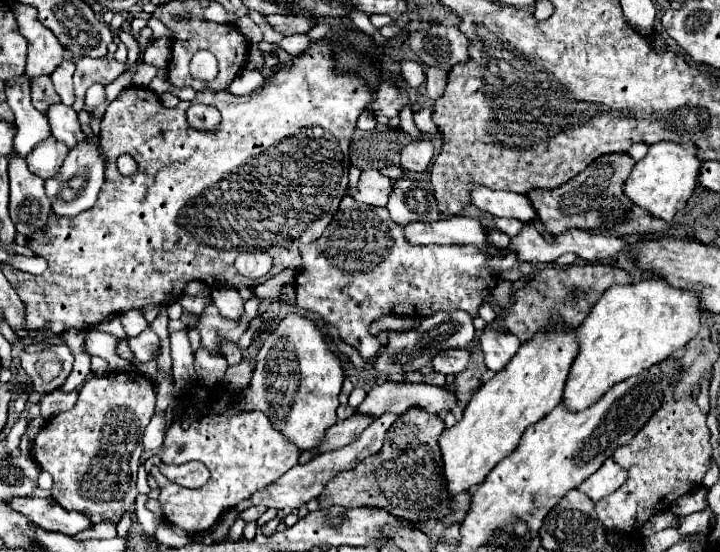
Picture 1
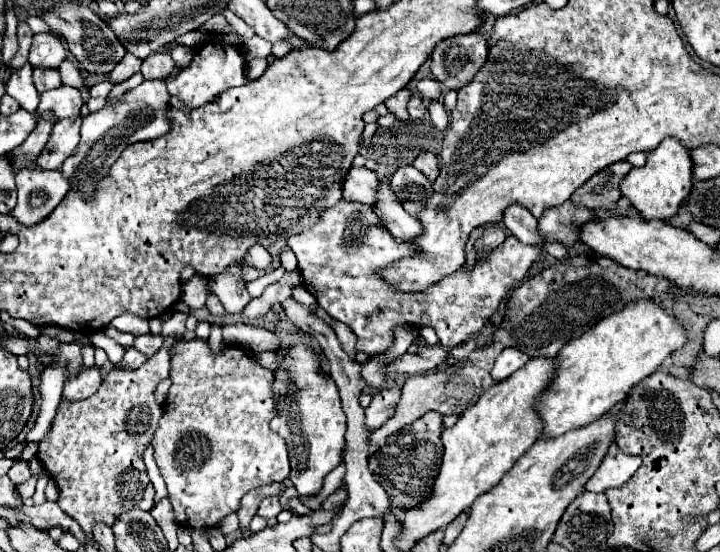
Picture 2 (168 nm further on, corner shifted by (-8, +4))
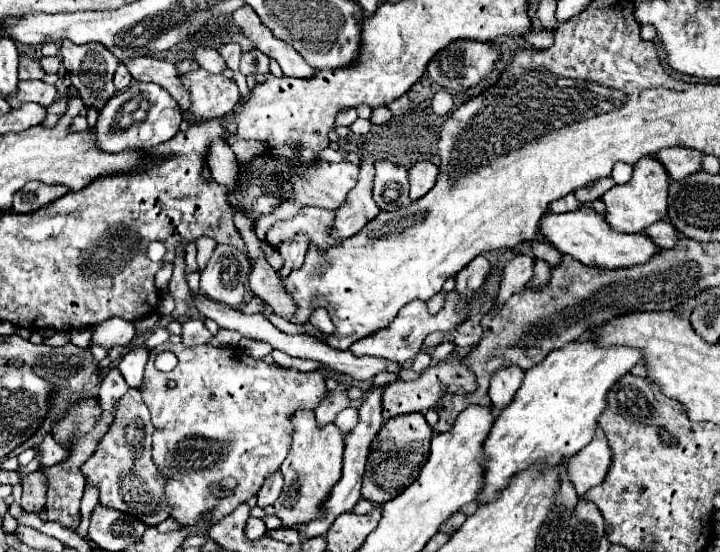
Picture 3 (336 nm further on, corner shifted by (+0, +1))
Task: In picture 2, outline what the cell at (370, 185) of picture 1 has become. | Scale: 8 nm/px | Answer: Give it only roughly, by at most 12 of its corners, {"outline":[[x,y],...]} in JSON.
{"outline":[[352,167],[342,181],[342,199],[376,203],[378,175]]}

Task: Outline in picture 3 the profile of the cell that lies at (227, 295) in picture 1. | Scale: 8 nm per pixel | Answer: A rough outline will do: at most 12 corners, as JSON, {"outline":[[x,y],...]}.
{"outline":[[218,244],[200,272],[200,290],[240,308],[248,258]]}

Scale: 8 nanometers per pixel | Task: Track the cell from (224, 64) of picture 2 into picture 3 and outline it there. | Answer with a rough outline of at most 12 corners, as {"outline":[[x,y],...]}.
{"outline":[[204,68],[182,74],[186,122],[220,118],[240,100],[234,80]]}

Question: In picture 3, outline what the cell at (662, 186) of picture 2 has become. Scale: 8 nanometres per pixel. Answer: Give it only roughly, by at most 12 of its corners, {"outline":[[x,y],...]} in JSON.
{"outline":[[656,156],[602,196],[618,232],[644,232],[666,216],[668,176]]}

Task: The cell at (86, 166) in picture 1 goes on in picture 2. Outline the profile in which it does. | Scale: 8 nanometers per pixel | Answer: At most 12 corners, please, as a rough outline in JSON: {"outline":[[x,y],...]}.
{"outline":[[162,79],[82,121],[62,177],[86,197],[128,145],[170,131]]}

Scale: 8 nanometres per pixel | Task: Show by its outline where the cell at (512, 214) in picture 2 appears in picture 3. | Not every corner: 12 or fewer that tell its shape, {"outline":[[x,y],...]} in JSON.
{"outline":[[526,240],[536,258],[550,266],[560,262],[560,252],[548,242]]}

